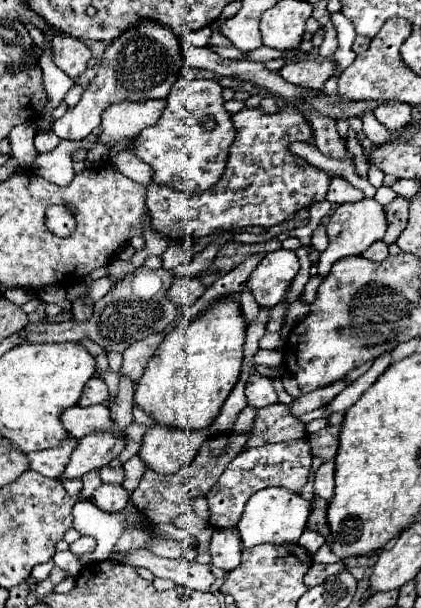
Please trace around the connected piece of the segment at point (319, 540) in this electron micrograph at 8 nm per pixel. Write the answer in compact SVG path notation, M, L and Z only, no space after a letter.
M306 529L304 533L302 533L302 537L300 537L300 541L298 541L308 553L316 553L324 543L326 543L326 539L320 535L320 533L316 533L316 531L310 531L310 529Z

